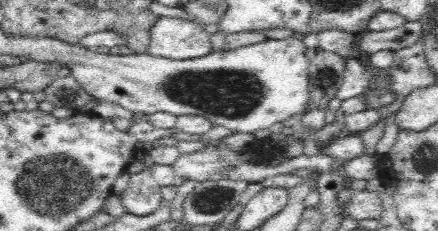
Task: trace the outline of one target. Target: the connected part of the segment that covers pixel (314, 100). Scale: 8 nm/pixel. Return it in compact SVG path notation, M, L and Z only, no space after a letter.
M320 47L305 48L309 60L309 89L311 109L326 107L343 81L346 57L326 52Z

